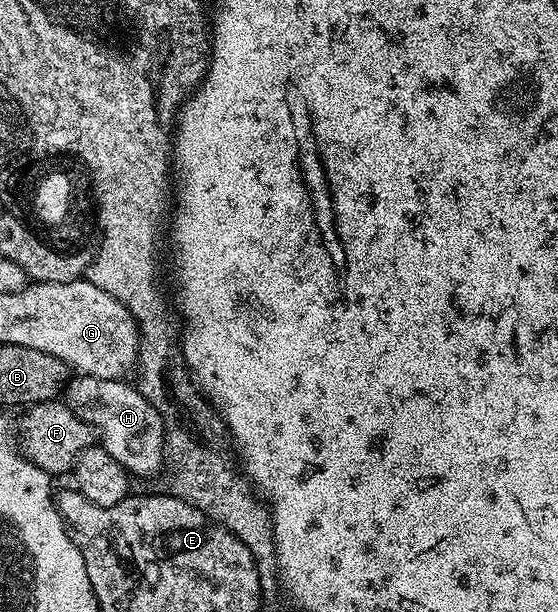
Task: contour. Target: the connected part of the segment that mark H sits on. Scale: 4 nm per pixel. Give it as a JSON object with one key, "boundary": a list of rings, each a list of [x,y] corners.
{"boundary":[[[78,374],[68,380],[63,395],[70,409],[99,436],[104,447],[119,465],[123,465],[130,476],[153,475],[167,459],[165,450],[165,426],[159,413],[143,397],[143,393],[129,381],[100,379]]]}

